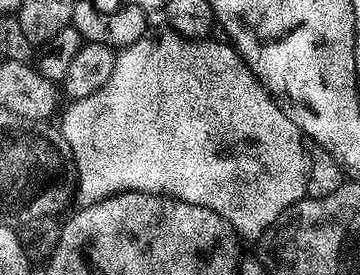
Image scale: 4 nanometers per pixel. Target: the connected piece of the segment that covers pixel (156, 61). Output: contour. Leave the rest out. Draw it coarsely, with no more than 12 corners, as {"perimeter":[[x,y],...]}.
{"perimeter":[[152,33],[60,131],[79,201],[202,205],[241,240],[308,190],[231,43]]}

